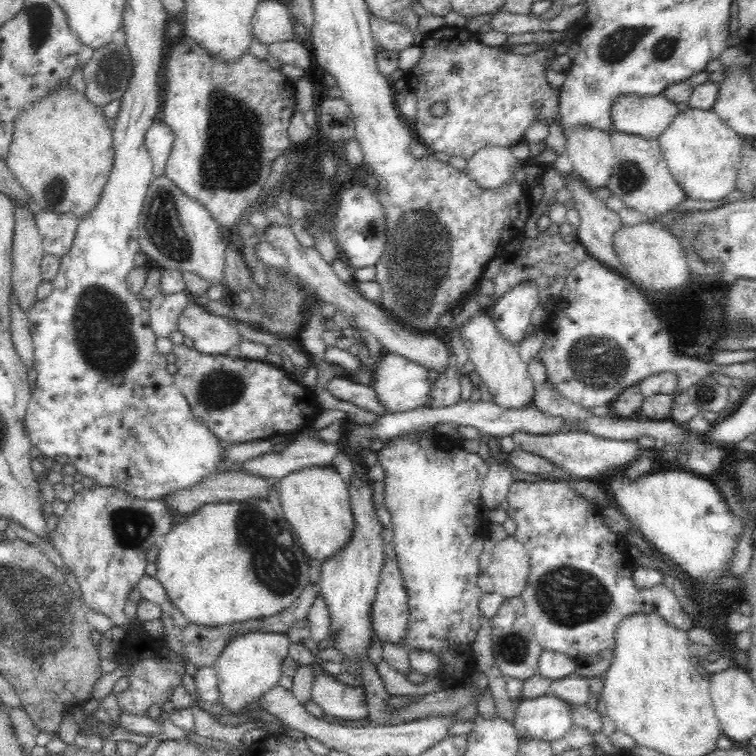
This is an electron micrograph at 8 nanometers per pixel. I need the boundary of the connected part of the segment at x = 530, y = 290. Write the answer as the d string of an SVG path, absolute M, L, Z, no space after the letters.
M520 282L510 288L500 298L495 299L488 310L500 334L517 347L527 336L530 314L539 305L537 286L531 282Z

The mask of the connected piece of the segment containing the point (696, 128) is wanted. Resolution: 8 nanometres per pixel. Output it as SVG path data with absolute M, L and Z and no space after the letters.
M689 107L678 111L658 139L670 173L688 198L720 200L736 189L743 140L720 119L714 109Z

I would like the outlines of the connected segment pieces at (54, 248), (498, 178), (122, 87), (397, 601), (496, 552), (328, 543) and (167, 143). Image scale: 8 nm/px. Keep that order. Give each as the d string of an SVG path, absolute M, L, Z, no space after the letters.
M35 209L34 213L45 252L62 258L74 243L78 217L42 209Z
M487 144L468 160L465 171L484 189L495 189L514 179L521 162L512 155L510 147Z
M119 40L106 43L93 50L93 57L83 66L85 96L93 104L106 107L110 102L121 100L129 90L134 63L130 49Z
M385 556L383 565L382 574L380 574L380 584L378 584L378 590L376 590L370 609L372 630L382 644L386 641L403 644L409 617L408 593L404 585L397 557Z
M514 536L497 542L487 564L494 591L504 598L518 596L524 591L530 575L530 557L526 548Z
M310 466L294 470L280 481L280 503L285 514L284 522L292 530L304 552L311 559L323 562L347 545L352 534L354 517L350 509L350 492L334 467Z
M160 120L154 121L145 132L145 145L153 162L153 177L165 174L165 166L173 142L172 129Z

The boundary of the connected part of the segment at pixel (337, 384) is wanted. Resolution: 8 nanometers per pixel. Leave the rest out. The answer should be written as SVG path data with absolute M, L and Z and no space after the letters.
M333 377L327 384L327 389L332 396L346 402L352 402L364 410L370 410L378 416L386 414L386 407L382 405L382 401L378 399L378 395L374 393L374 389L370 385L364 385L351 378Z

